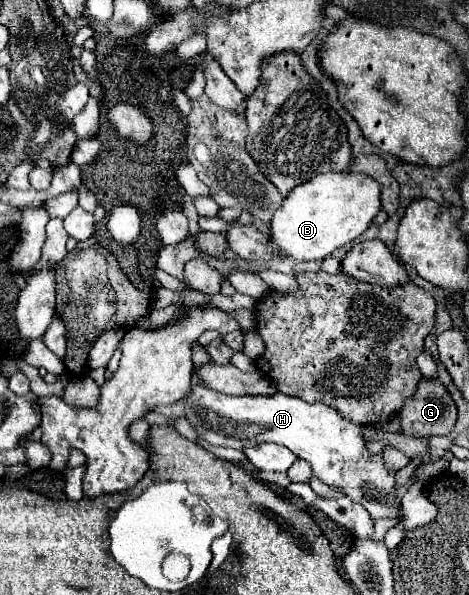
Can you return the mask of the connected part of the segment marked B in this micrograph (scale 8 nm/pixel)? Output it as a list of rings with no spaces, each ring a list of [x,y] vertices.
[[[327,171],[295,187],[275,211],[271,221],[271,239],[281,255],[317,261],[329,257],[341,245],[367,231],[381,211],[381,185],[363,173]]]

